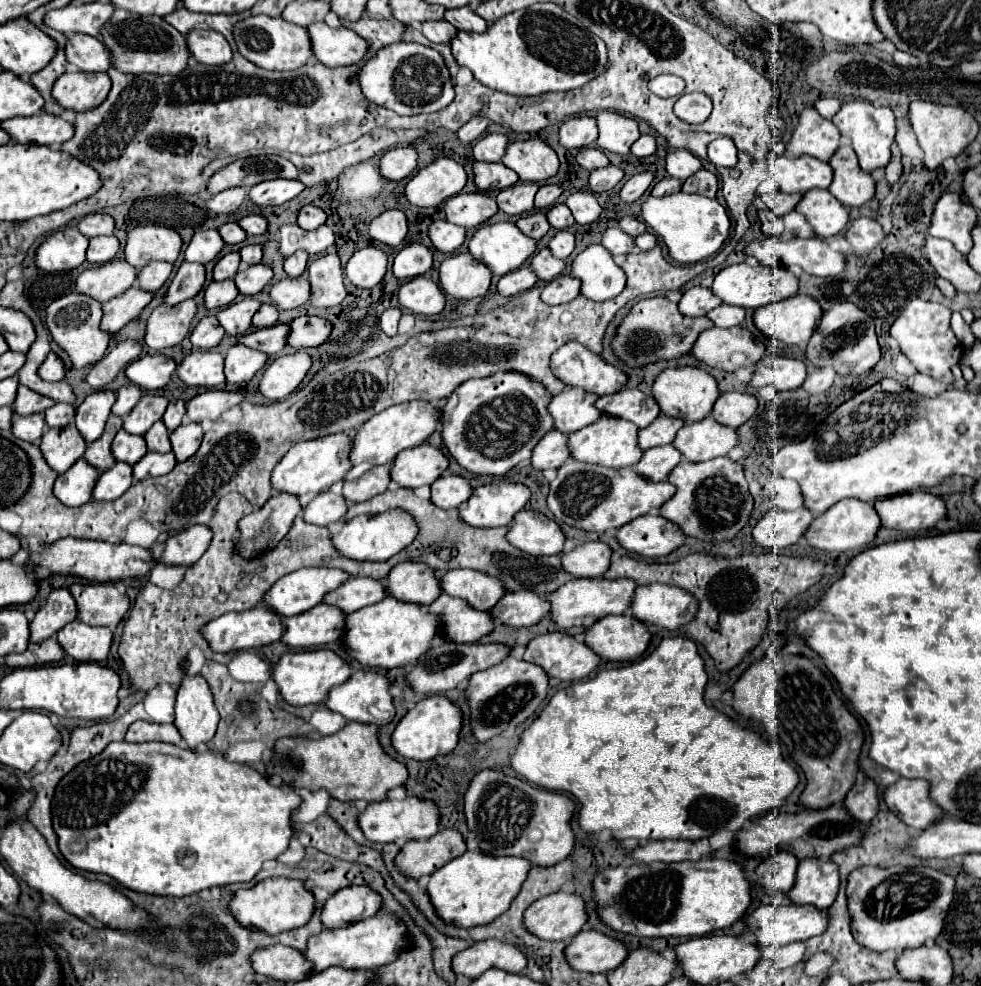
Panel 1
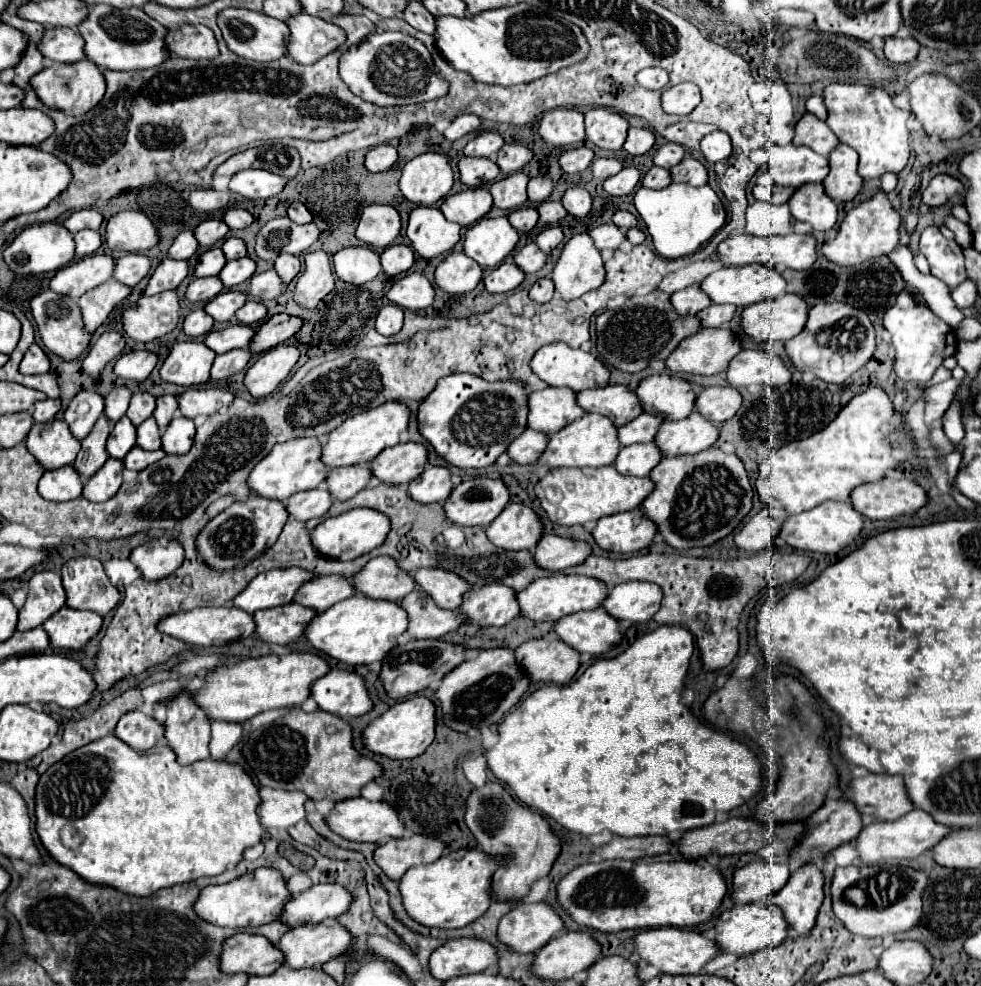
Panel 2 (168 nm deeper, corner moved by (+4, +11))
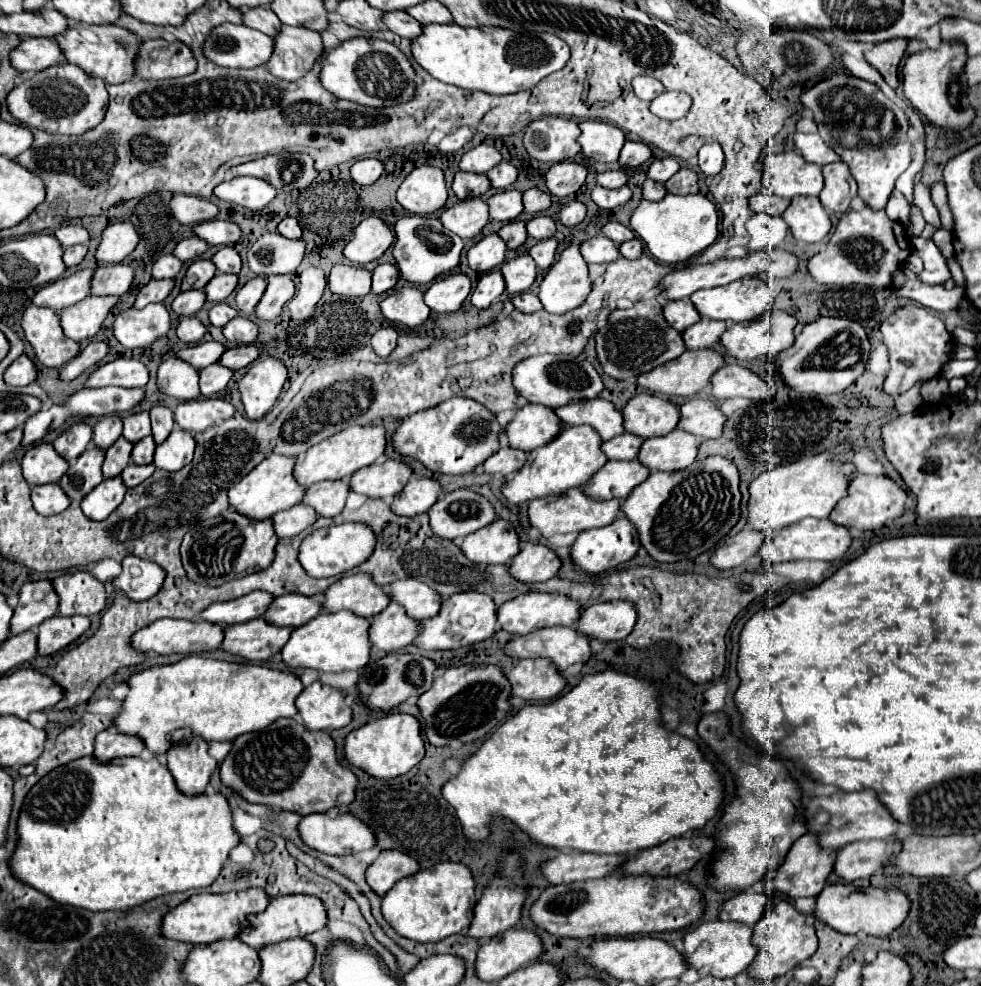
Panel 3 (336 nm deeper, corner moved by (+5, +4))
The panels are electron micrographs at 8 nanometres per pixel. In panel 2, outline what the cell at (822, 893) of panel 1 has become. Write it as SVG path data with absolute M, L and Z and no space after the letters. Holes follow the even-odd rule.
M813 863L799 867L789 877L787 885L769 899L769 903L775 909L781 909L789 927L789 937L809 937L821 901L823 901L823 873Z

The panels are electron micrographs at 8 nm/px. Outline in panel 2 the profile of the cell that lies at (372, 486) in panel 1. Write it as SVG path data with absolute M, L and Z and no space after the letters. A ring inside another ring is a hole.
M351 465L351 467L335 467L327 471L327 491L337 501L347 501L355 497L371 479L369 465Z

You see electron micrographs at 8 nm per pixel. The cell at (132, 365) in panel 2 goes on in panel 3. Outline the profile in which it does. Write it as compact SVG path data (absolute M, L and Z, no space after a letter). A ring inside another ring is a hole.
M118 358L114 362L106 362L90 374L86 388L102 388L102 386L122 386L122 388L142 388L148 382L148 368L140 360Z

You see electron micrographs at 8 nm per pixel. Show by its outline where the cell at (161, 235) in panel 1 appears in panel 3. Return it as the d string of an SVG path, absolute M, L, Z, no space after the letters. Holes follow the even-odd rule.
M114 222L102 232L102 242L96 250L96 260L102 264L122 262L140 242L136 228L130 222Z

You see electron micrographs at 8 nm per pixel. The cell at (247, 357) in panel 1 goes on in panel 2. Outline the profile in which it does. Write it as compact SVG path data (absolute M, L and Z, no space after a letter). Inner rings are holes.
M233 349L229 353L217 355L213 361L213 367L211 367L211 379L221 381L221 379L227 379L227 377L239 373L247 365L249 359L251 359L251 353L247 349Z

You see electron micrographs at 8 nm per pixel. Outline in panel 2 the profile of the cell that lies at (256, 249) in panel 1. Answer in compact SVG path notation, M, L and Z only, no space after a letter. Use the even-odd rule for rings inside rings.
M229 237L223 245L221 245L223 253L225 253L225 259L241 259L247 255L247 249L245 249L245 243L237 237Z

